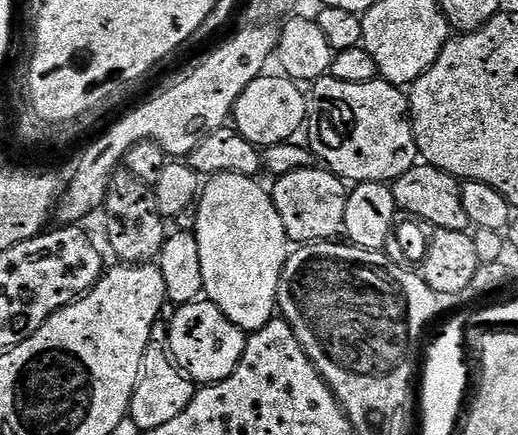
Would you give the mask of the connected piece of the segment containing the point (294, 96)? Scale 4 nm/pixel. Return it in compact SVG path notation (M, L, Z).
M265 74L255 79L254 82L250 84L243 91L242 95L239 96L239 100L236 103L235 110L233 112L232 118L234 121L234 126L239 130L239 132L250 141L251 144L255 144L259 147L265 148L274 144L281 144L293 139L293 136L299 129L303 129L305 122L308 117L308 98L300 90L301 85L295 81L282 74L275 74L276 76L271 76L271 74Z

